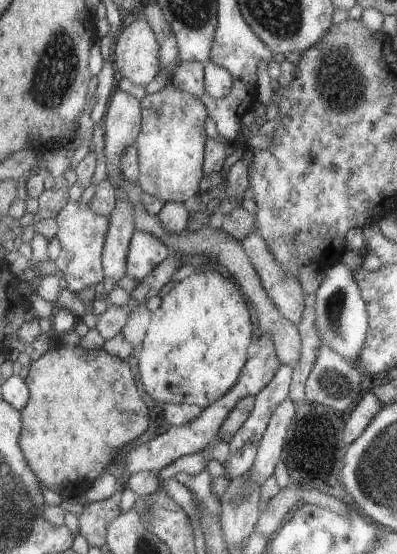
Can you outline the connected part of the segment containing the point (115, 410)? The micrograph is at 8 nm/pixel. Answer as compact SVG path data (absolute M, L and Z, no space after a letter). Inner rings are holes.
M55 341L52 349L31 362L25 381L30 396L28 404L21 410L20 448L44 489L55 490L60 496L68 492L68 484L74 488L74 484L84 486L84 482L94 482L110 464L118 461L127 445L150 426L150 414L138 393L130 364L118 355L104 351L103 347L85 349Z

